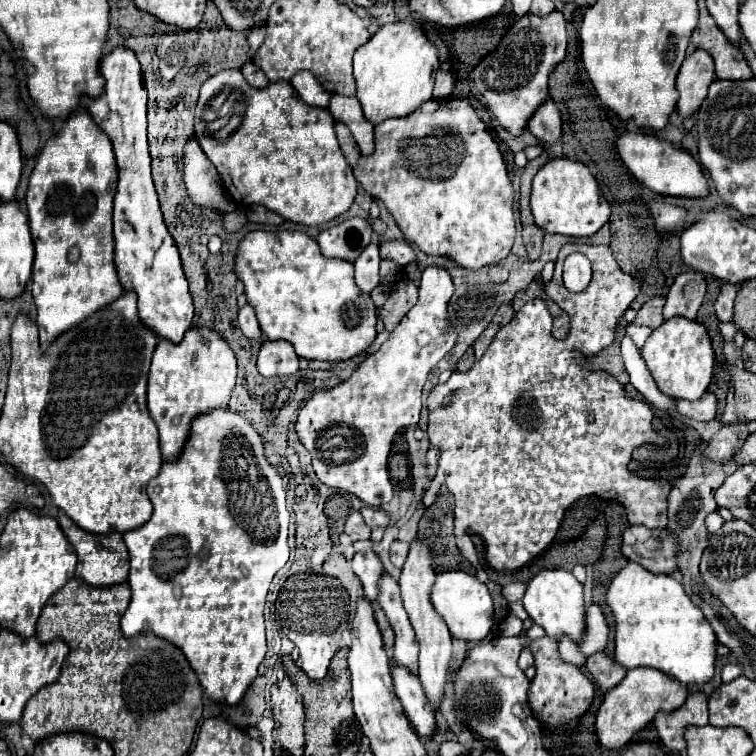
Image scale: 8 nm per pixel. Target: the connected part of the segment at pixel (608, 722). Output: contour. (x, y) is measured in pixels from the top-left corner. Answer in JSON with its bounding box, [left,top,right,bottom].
[597,669,689,749]

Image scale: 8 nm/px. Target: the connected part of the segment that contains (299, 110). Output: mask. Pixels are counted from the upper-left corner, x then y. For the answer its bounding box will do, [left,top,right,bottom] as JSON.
[195,69,357,225]

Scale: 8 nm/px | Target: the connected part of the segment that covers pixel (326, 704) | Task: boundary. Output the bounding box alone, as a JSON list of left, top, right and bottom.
[285,649,355,723]

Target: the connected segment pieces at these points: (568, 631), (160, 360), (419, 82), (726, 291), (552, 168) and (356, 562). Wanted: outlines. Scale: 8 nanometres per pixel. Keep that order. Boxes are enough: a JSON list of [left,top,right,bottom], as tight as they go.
[[523,569,585,643],[147,327,237,461],[353,19,439,125],[715,283,741,321],[531,159,611,237],[353,549,385,603]]

